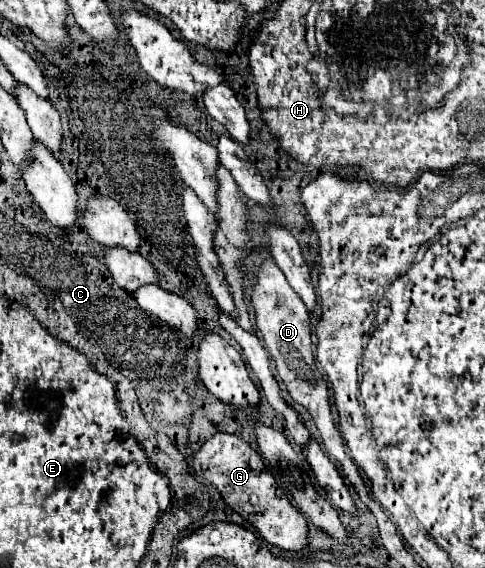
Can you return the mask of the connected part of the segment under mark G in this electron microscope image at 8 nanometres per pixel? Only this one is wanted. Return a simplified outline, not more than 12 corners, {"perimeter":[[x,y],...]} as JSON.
{"perimeter":[[216,433],[194,475],[272,545],[302,551],[306,517],[260,455]]}

